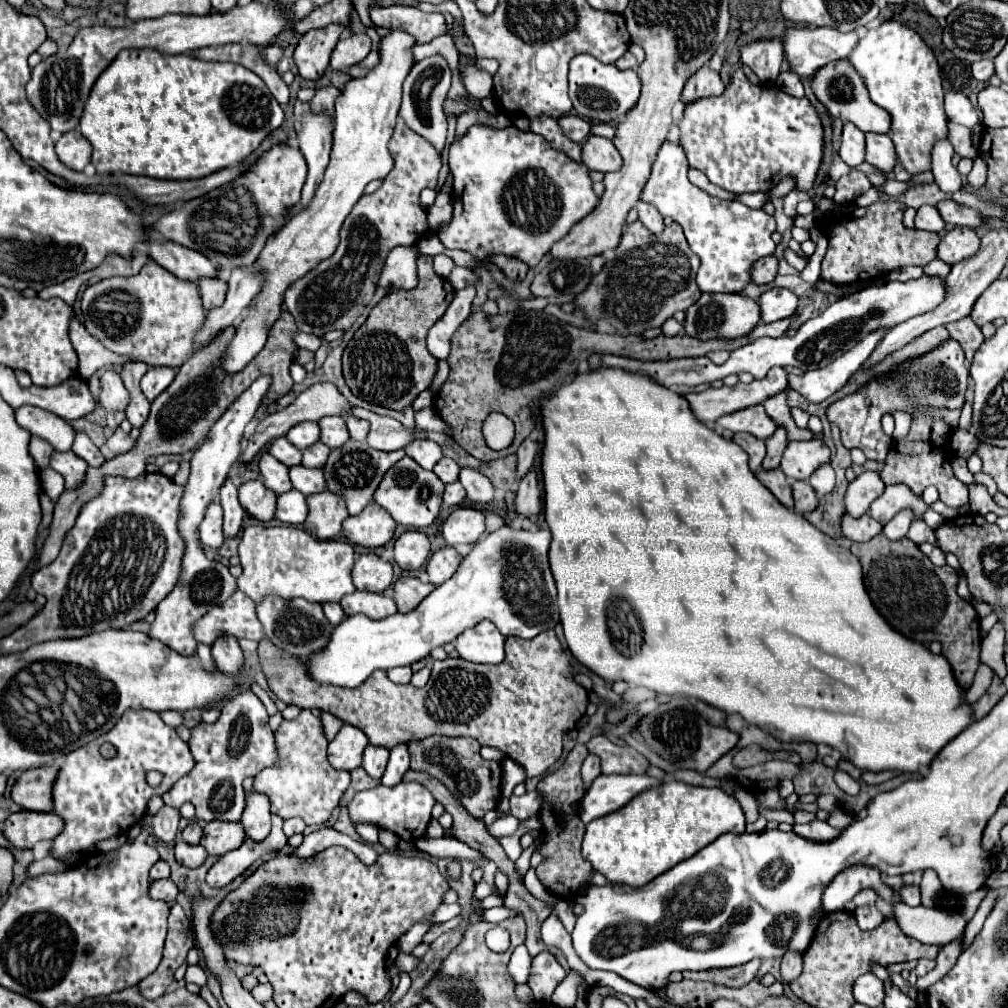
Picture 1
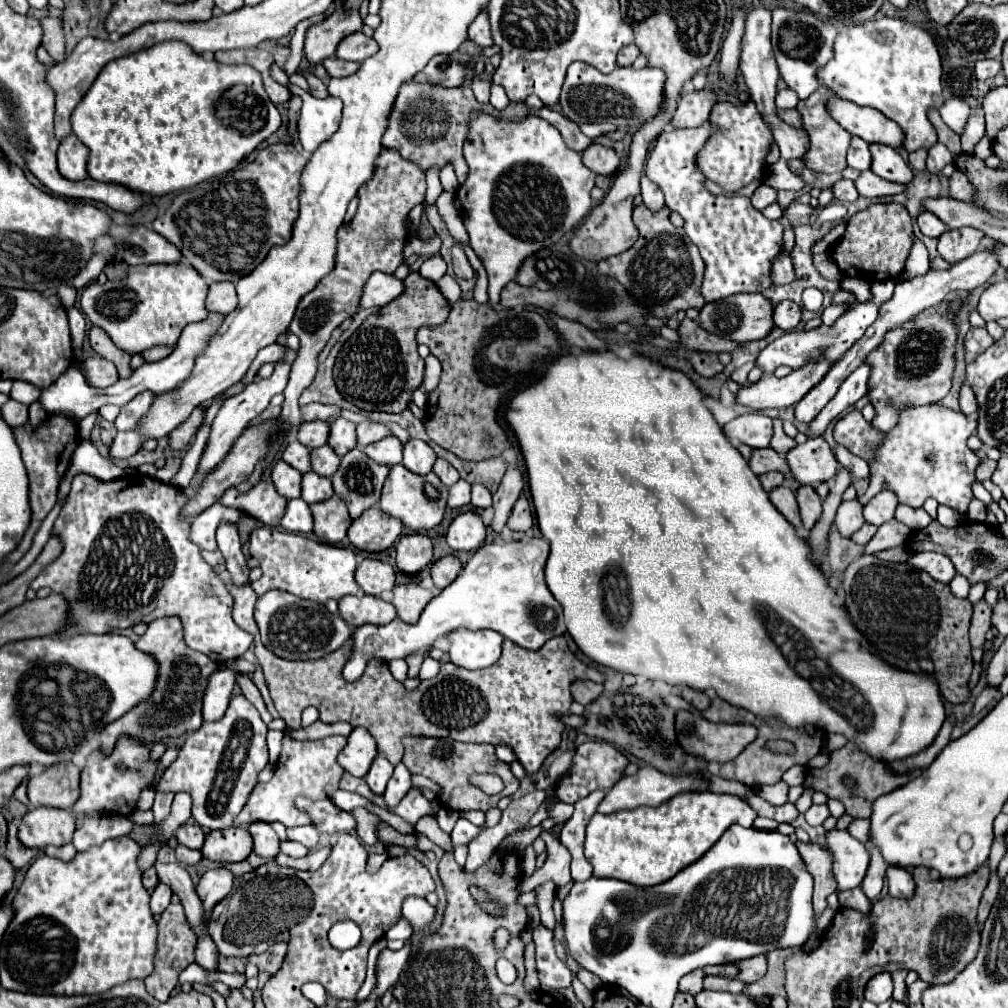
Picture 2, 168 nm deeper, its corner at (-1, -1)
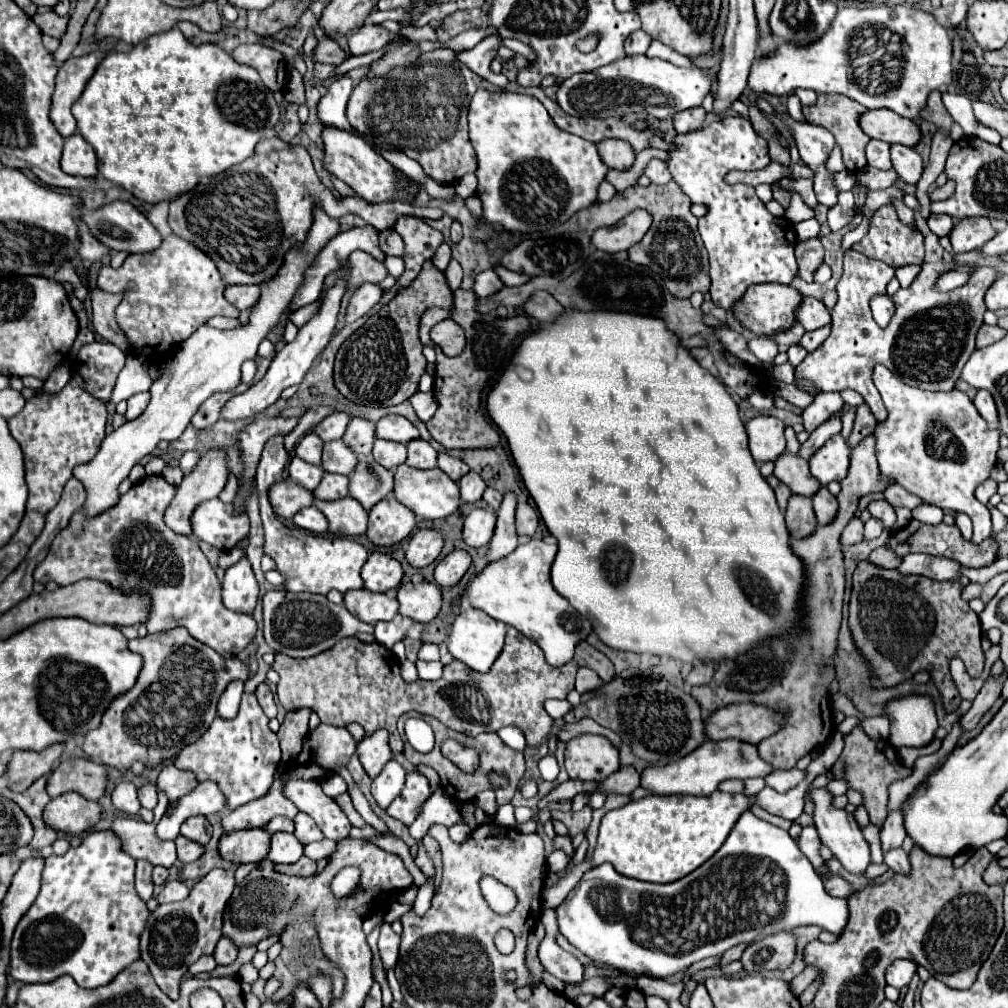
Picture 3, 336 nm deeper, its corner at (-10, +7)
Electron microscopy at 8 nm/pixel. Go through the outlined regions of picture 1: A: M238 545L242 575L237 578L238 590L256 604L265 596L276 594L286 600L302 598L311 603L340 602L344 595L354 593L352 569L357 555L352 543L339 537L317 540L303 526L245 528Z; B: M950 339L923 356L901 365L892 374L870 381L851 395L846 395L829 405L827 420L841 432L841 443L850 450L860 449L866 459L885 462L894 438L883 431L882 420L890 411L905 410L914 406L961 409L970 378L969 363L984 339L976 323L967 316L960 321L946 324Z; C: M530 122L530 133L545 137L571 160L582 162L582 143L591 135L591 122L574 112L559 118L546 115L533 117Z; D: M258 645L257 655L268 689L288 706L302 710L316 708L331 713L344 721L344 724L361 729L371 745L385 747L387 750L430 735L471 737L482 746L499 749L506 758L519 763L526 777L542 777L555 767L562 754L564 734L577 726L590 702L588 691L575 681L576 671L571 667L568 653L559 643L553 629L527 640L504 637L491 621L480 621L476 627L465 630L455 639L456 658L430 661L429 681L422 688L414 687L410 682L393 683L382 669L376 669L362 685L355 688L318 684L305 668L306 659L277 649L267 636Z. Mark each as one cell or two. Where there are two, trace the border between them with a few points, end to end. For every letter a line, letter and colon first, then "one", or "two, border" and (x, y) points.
A: one
B: two, border (950, 339), (952, 338), (960, 346), (968, 363)
C: two, border (558, 118), (556, 120), (562, 132), (581, 144)
D: two, border (506, 637), (503, 643), (504, 656), (501, 662), (478, 663), (457, 657)

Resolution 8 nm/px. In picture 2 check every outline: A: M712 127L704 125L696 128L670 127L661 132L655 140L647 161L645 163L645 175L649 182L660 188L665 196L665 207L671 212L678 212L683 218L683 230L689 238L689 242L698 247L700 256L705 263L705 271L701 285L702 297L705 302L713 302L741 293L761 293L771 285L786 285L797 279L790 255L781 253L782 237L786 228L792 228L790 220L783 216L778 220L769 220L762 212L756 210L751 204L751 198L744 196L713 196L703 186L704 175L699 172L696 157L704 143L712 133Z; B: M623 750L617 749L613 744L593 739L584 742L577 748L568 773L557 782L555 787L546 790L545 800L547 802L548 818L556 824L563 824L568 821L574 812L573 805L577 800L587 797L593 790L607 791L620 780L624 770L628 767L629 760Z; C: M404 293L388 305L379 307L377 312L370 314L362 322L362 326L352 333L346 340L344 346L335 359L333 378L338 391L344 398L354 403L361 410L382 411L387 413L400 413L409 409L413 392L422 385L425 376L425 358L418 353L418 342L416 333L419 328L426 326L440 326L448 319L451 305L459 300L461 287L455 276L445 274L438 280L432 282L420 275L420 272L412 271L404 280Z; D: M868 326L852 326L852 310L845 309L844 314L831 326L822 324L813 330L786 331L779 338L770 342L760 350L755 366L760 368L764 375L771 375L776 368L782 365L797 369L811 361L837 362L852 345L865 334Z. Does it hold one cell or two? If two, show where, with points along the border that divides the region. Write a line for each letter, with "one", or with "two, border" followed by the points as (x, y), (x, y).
A: two, border (780, 253), (772, 259), (770, 265), (769, 277), (772, 284)
B: two, border (555, 787), (552, 794), (558, 800), (573, 804)
C: two, border (435, 282), (437, 288), (450, 305)
D: one

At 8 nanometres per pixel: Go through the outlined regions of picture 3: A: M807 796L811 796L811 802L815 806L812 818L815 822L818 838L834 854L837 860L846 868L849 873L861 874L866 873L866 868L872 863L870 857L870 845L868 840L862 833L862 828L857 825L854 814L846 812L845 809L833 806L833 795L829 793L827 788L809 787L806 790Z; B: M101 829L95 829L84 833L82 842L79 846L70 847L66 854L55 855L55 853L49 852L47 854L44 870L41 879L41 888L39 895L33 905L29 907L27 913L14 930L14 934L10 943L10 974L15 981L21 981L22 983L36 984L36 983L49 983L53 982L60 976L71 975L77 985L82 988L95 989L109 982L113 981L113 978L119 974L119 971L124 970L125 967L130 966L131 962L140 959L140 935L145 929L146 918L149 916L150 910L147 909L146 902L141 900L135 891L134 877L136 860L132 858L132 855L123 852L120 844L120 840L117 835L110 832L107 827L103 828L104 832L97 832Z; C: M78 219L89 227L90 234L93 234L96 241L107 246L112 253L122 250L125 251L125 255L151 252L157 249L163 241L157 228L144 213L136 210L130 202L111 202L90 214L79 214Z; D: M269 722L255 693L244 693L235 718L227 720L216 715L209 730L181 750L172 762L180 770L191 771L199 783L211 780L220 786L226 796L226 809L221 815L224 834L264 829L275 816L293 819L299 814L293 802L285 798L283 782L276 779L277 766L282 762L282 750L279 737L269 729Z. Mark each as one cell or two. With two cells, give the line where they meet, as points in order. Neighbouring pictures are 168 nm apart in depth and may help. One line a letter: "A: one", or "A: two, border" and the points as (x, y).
A: one
B: one
C: one
D: two, border (276, 779), (262, 797), (225, 811)

